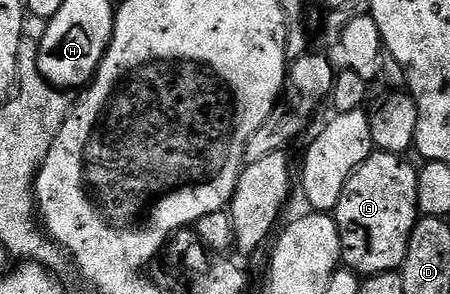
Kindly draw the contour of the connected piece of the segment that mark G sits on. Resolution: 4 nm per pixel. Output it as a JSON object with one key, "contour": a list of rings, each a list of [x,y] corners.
{"contour":[[[376,150],[354,171],[332,213],[340,230],[345,267],[363,278],[401,269],[410,235],[420,219],[417,185],[418,168],[396,152]]]}

